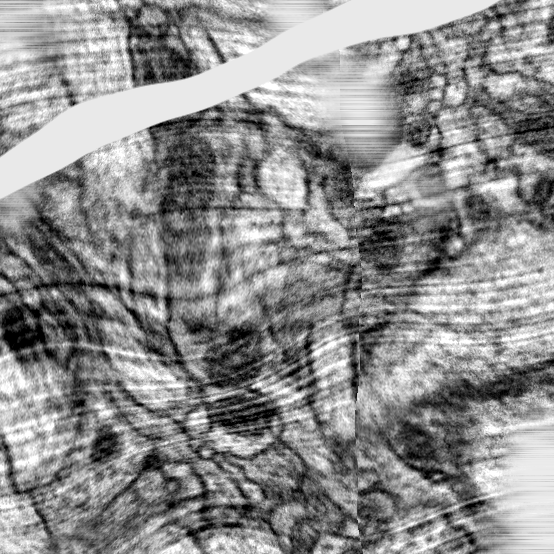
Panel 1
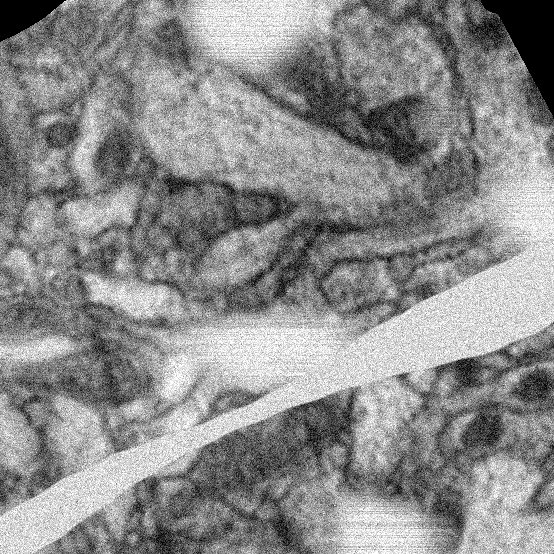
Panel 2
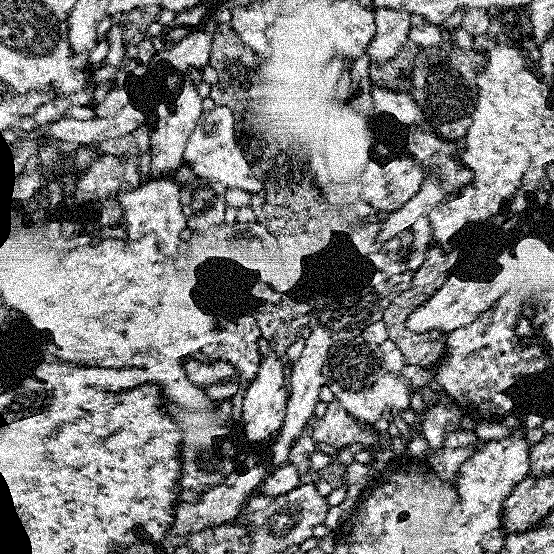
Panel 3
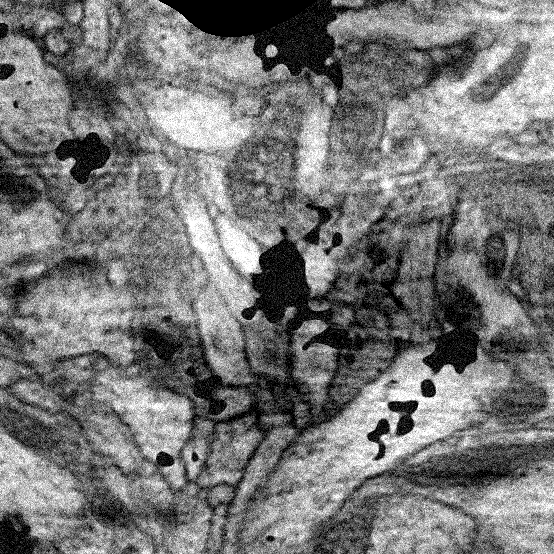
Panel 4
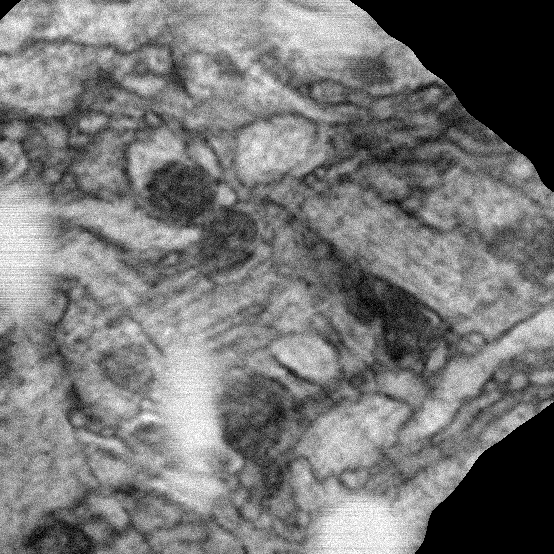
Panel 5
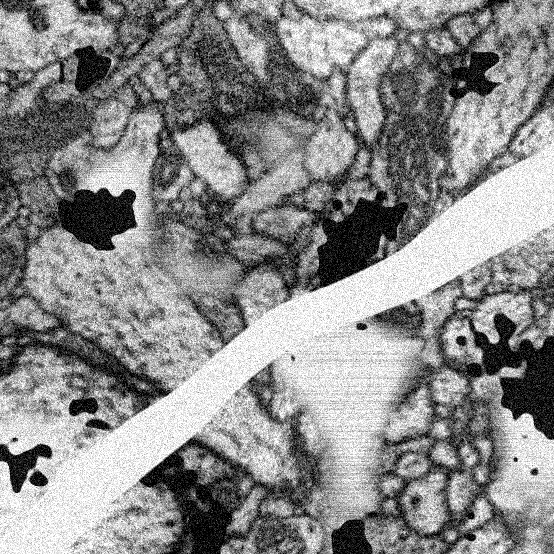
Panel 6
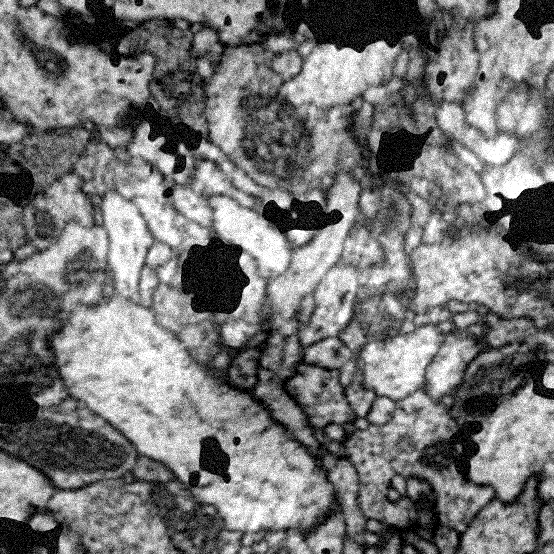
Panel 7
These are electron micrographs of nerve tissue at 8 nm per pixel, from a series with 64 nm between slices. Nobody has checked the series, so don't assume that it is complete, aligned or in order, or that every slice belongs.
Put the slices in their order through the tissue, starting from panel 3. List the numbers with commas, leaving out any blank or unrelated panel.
3, 5, 1, 6, 2, 4, 7

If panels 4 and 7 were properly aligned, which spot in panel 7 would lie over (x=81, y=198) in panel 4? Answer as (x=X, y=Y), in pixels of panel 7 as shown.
(x=472, y=158)

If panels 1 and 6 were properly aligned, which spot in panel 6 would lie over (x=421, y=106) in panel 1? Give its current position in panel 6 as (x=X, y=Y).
(x=191, y=80)

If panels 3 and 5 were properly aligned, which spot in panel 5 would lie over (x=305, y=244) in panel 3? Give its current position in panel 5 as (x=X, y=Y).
(x=190, y=339)

